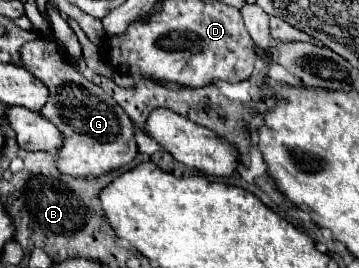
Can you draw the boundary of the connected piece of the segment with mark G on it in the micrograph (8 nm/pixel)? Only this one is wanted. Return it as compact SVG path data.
M34 40L22 48L22 66L42 80L48 90L48 102L40 110L44 118L54 122L64 136L58 154L58 170L70 176L104 176L134 160L138 154L132 120L126 112L94 82L86 80L64 56L60 46L52 40Z

